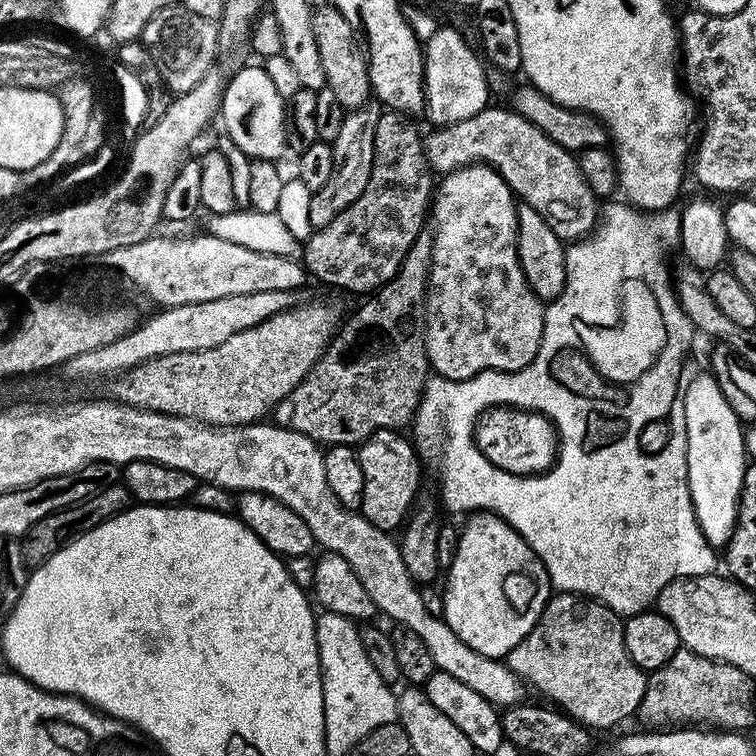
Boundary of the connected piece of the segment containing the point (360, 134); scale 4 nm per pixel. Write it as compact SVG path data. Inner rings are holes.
M376 102L363 104L360 108L351 109L342 122L342 130L332 144L334 150L334 174L322 190L313 192L310 202L310 226L313 230L322 226L330 226L346 206L358 202L362 190L366 190L366 182L370 182L372 163L374 162L374 130L378 130L378 118L382 111Z

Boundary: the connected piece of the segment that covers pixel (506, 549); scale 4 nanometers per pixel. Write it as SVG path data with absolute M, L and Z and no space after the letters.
M480 510L475 514L469 515L465 520L468 521L465 522L464 529L461 530L460 537L456 540L456 553L452 556L452 565L449 568L447 565L446 568L448 581L445 582L444 588L442 587L442 595L444 597L442 618L448 623L450 630L454 630L454 634L458 634L458 638L462 642L466 642L466 646L470 646L470 650L478 650L478 654L482 654L487 660L500 660L507 657L508 652L514 650L514 646L518 646L518 642L522 642L522 638L526 638L526 634L530 634L530 630L534 630L534 626L539 622L542 610L548 605L554 589L552 583L548 580L546 566L534 554L531 546L501 516L497 516L495 512Z

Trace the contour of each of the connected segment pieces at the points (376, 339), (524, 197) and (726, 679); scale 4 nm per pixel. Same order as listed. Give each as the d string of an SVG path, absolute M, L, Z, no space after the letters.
M425 230L418 234L418 238L414 238L414 246L410 246L410 250L406 254L406 258L402 260L402 266L398 270L398 274L394 274L394 278L390 282L386 282L383 286L376 289L367 297L368 300L352 317L343 321L342 327L333 337L328 349L324 351L320 361L309 370L306 378L300 383L295 390L286 398L282 398L276 404L274 409L275 423L282 428L288 428L291 432L302 434L306 438L316 441L321 446L331 446L334 444L351 444L359 446L364 441L370 439L378 430L403 429L403 424L411 425L414 417L420 411L420 399L424 397L424 388L428 385L430 379L430 365L428 362L428 351L426 350L426 338L424 337L424 307L426 306L426 298L428 297L428 279L430 278L430 270L432 269L432 255L434 254L434 242L432 241L432 232Z
M489 106L464 122L431 129L423 135L423 152L433 173L440 176L468 164L489 164L527 206L538 211L565 242L592 234L600 217L600 200L581 174L577 157L511 108Z
M682 646L670 662L650 673L639 715L648 720L680 720L676 722L718 720L724 721L725 729L736 730L741 727L740 715L744 712L744 703L752 696L752 688L754 682L738 670L738 666L711 660Z

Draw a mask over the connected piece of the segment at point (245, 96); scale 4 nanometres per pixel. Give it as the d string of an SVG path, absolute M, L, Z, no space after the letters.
M261 65L248 66L229 79L221 97L221 118L225 133L250 159L276 162L286 152L286 101Z

